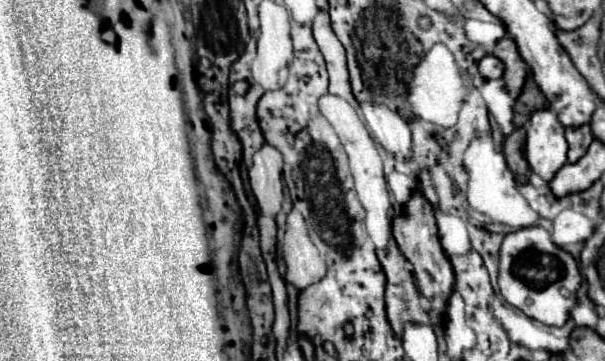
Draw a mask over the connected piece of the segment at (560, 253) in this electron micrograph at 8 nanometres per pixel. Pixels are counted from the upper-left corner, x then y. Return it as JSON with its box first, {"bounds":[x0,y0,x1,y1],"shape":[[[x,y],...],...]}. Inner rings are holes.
{"bounds":[500,227,582,325],"shape":[[[524,227],[504,237],[500,247],[500,293],[512,307],[520,309],[528,317],[544,325],[564,325],[576,301],[574,293],[580,281],[582,277],[574,257],[554,245],[548,231],[544,231],[542,227]],[[562,287],[570,291],[570,297],[564,297],[560,293]]]}

